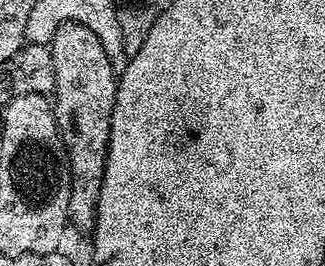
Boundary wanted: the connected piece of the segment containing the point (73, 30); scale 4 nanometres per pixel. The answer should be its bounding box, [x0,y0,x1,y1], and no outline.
[48,22,117,231]

